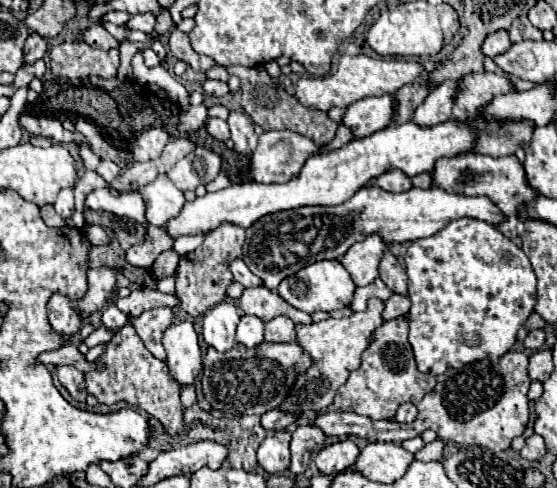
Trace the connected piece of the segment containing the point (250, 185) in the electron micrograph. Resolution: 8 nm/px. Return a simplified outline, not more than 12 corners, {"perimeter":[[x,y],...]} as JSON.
{"perimeter":[[456,121],[390,125],[312,155],[288,183],[186,201],[172,239],[304,205],[340,205],[390,169],[408,177],[472,149]]}

